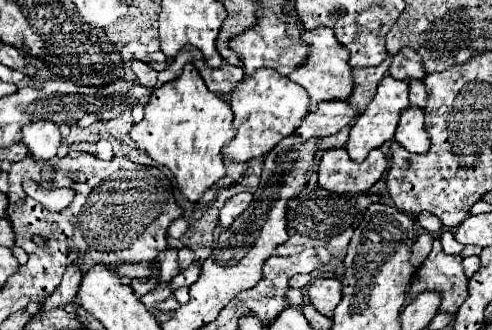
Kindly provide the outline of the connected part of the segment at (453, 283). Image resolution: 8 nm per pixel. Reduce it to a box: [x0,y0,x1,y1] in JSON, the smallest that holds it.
[411,239,467,313]

